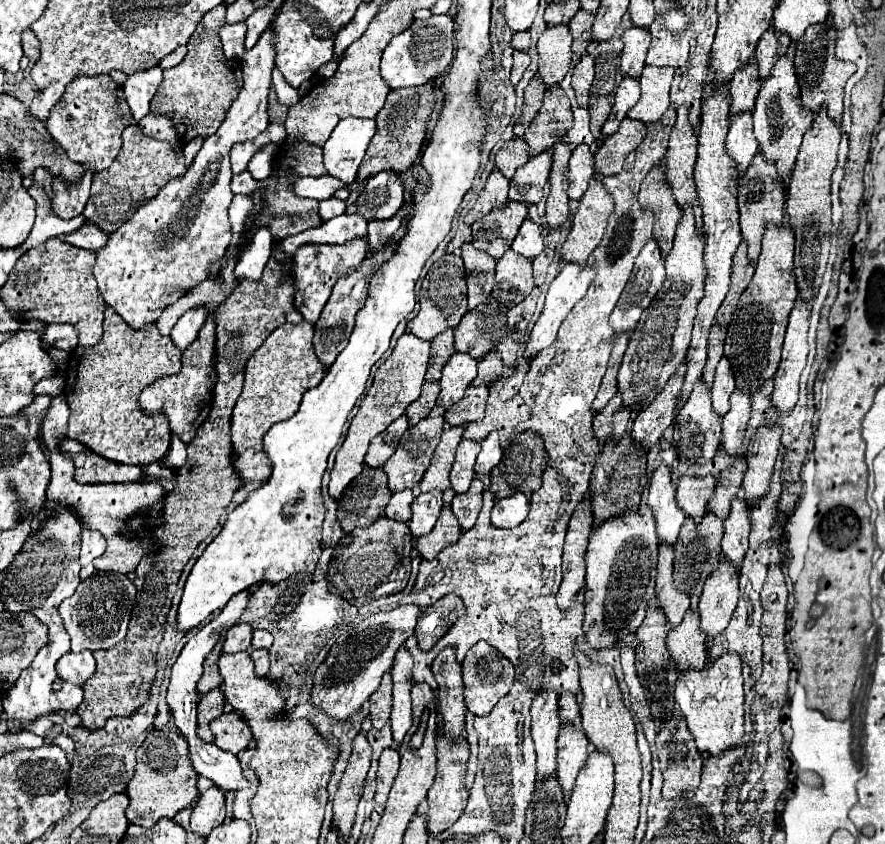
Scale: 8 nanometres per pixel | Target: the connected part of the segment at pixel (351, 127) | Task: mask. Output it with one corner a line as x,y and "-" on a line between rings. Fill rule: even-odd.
347,117
339,121
323,145
323,165
327,173
343,183
353,183
373,135
373,119

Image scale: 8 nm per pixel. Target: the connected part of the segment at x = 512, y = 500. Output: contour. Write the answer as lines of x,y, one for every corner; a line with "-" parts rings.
523,493
499,499
491,511
491,525
499,529
513,529
527,517
527,511
529,511
529,501

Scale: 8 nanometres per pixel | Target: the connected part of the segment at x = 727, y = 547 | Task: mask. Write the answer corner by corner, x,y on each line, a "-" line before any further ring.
735,499
731,503
731,513
725,521
725,537
721,541
723,549
723,559
741,565
747,553
747,537
751,529
751,519
749,519
749,509
743,505
743,499

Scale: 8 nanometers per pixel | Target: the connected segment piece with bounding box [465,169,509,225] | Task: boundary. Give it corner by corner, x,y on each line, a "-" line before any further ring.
495,169
495,171
489,175
483,191
479,193
477,203
475,203
473,209
465,215
465,223
471,225
471,223
475,223
477,219
481,219
481,217
485,217
487,213
491,213
493,209
503,209
503,205
507,203
507,189
509,189
509,181

